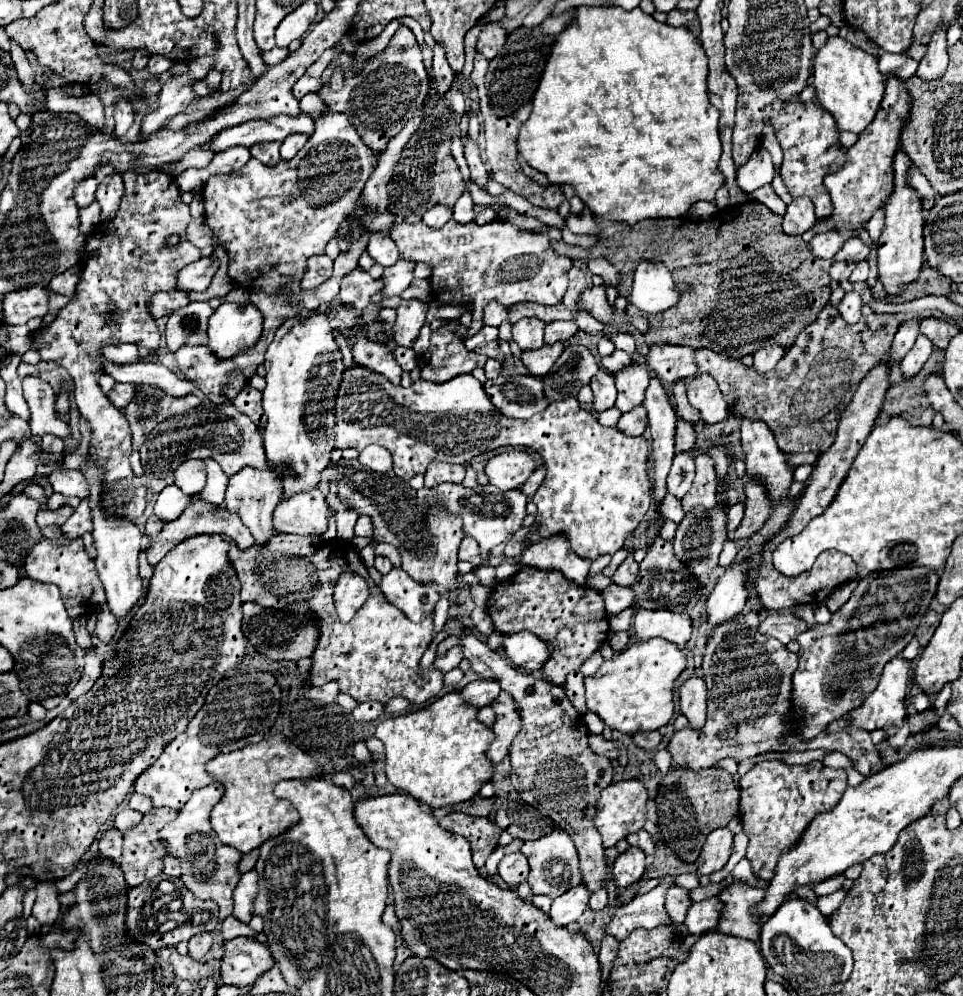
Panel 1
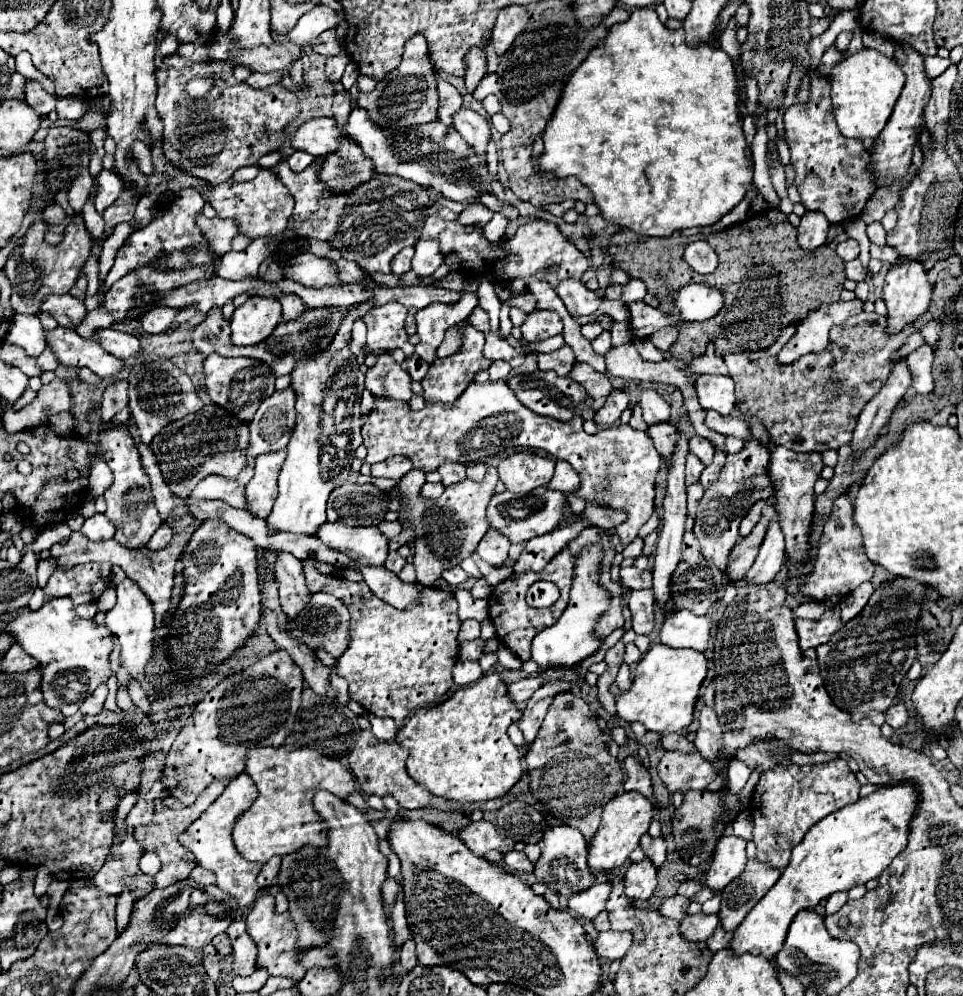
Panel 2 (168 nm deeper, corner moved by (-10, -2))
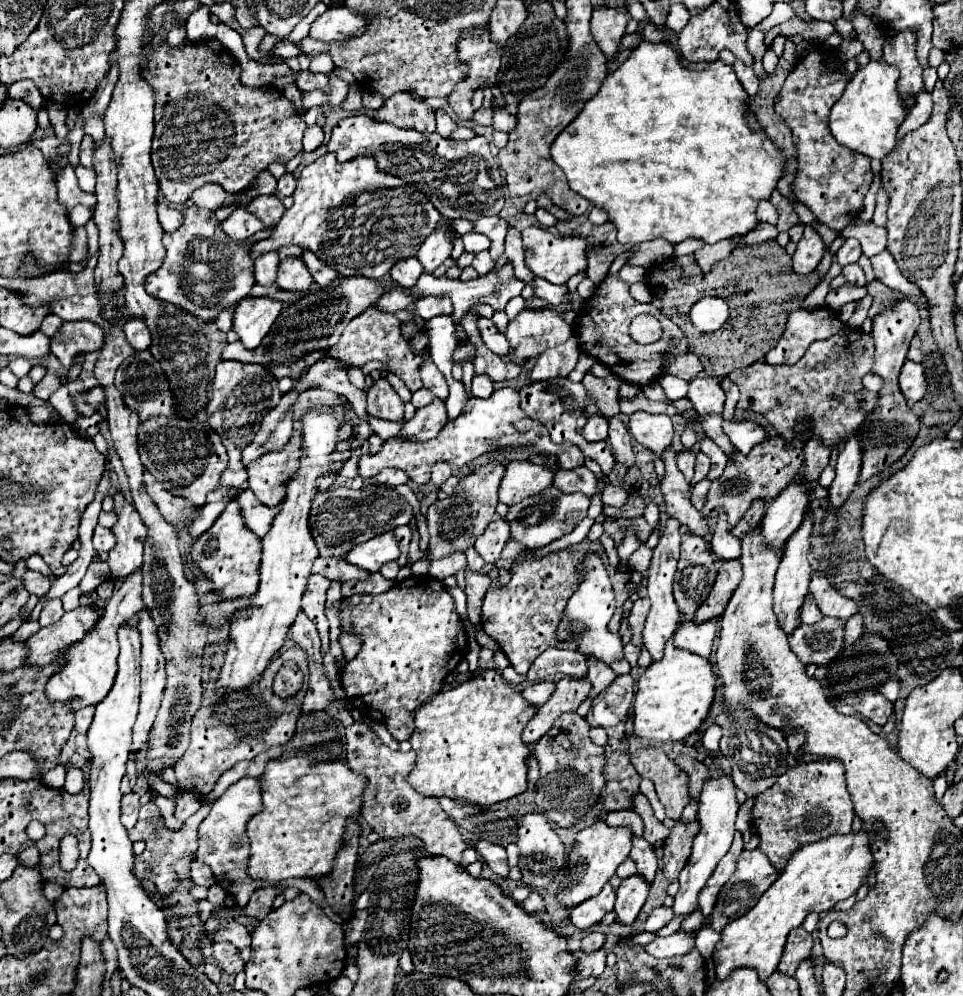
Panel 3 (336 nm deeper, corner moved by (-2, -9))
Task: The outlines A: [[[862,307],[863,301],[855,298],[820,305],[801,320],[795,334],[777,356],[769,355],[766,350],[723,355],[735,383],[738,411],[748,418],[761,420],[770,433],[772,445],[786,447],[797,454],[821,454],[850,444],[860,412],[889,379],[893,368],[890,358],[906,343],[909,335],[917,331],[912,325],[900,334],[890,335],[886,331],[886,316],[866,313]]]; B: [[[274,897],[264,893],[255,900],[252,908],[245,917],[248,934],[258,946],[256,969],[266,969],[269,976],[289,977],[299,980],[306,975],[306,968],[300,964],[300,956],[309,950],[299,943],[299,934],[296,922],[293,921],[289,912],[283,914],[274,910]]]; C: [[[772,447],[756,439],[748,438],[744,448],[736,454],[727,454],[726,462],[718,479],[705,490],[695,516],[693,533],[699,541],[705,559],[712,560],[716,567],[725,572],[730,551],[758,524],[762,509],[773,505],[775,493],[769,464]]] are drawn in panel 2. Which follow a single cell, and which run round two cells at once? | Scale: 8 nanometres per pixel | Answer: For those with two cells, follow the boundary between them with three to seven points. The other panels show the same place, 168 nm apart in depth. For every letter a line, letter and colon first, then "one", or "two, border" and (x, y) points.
A: two, border (863, 310), (834, 325), (822, 351), (803, 354), (788, 363), (780, 362), (777, 356)
B: one
C: two, border (771, 499), (768, 497), (759, 500), (747, 511), (738, 527), (738, 533), (741, 536)

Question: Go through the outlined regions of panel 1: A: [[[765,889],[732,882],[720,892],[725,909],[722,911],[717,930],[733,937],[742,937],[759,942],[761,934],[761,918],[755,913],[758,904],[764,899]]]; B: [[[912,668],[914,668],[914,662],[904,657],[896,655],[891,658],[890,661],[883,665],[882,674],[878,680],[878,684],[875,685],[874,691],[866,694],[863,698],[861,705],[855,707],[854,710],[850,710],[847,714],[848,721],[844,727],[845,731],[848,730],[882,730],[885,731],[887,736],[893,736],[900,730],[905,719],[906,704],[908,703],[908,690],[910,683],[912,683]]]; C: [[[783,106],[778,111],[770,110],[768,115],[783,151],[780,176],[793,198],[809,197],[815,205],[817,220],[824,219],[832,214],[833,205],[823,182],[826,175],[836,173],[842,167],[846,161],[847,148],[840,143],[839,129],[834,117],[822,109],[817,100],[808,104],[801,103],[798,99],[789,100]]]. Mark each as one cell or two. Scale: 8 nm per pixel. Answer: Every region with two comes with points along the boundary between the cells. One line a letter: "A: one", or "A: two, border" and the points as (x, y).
A: one
B: one
C: one

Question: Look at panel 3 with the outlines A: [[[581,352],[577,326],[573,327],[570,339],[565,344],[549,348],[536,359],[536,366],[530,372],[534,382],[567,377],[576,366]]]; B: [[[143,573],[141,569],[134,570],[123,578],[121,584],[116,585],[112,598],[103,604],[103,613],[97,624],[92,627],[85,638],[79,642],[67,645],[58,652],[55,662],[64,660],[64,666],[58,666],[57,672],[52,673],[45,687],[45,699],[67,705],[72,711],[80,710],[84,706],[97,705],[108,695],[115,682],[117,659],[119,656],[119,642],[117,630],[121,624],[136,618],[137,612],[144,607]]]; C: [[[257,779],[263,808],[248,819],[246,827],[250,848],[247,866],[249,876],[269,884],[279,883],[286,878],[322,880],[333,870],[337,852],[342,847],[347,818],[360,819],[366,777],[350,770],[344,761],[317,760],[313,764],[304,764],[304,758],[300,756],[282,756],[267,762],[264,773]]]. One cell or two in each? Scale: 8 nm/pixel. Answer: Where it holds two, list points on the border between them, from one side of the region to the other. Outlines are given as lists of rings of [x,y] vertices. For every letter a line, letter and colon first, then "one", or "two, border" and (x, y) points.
A: one
B: one
C: one

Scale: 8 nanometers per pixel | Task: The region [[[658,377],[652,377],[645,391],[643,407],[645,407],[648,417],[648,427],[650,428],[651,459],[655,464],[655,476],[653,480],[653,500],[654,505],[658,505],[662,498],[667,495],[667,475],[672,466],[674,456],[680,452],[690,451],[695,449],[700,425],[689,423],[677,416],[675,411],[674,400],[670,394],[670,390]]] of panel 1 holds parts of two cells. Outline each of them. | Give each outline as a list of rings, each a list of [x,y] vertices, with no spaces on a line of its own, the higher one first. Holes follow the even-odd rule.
[[[652,377],[645,391],[643,407],[645,407],[648,417],[648,427],[650,428],[651,459],[655,464],[655,476],[653,480],[653,500],[654,505],[658,505],[662,498],[667,495],[667,475],[672,466],[675,451],[675,428],[678,422],[677,411],[675,411],[674,400],[670,394],[670,390],[658,377]]]
[[[678,417],[675,428],[675,451],[680,453],[695,449],[700,429],[700,425]]]

